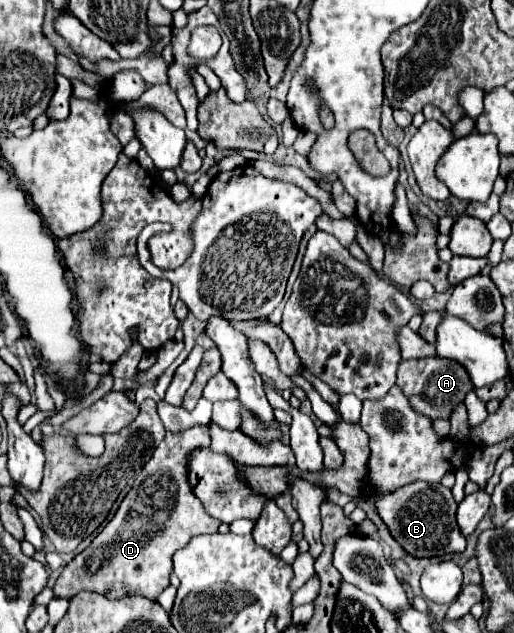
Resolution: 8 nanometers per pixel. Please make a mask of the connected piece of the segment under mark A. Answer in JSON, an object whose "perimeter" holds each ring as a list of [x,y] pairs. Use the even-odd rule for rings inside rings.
{"perimeter":[[[424,357],[402,361],[398,367],[398,387],[408,397],[414,411],[426,415],[428,419],[450,419],[454,407],[466,399],[466,395],[474,389],[470,383],[468,371],[450,359],[442,357]]]}

